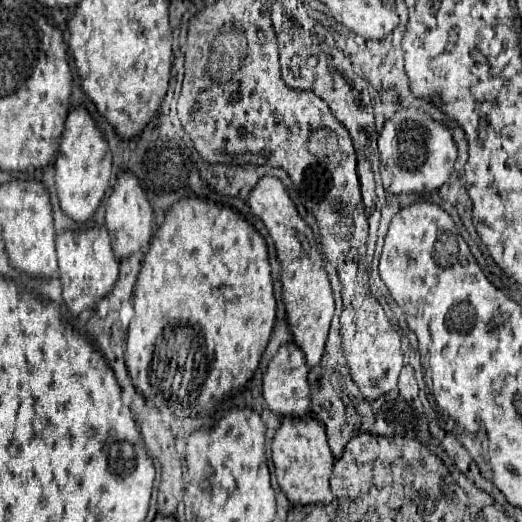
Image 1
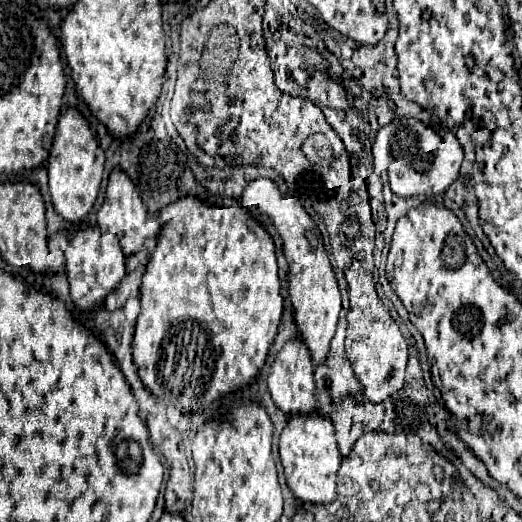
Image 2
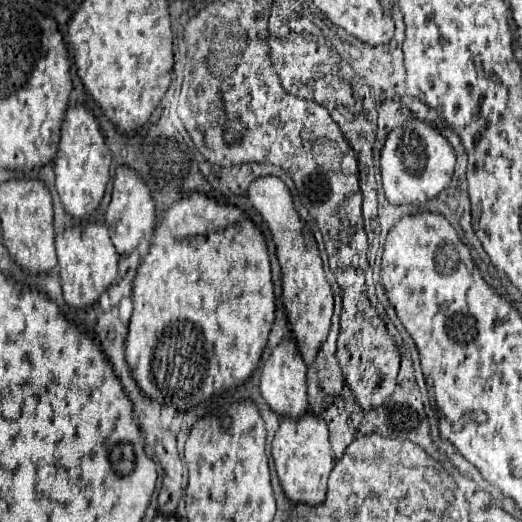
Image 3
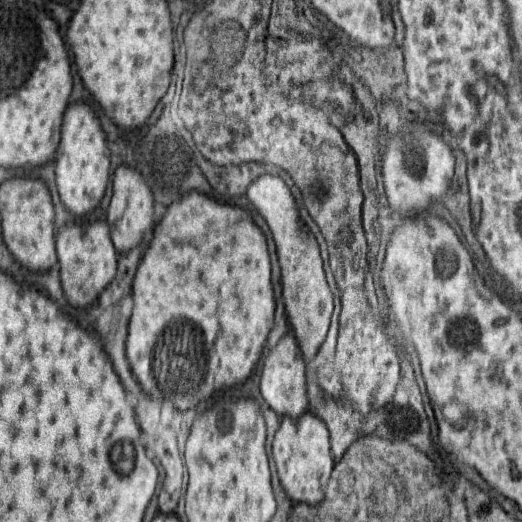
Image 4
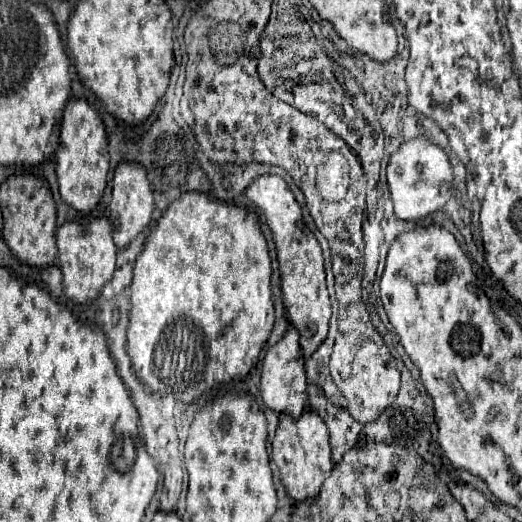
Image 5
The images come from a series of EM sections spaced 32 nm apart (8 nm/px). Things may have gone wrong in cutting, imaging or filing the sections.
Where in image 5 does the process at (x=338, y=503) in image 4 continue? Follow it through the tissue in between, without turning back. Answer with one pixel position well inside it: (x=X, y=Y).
(x=383, y=516)

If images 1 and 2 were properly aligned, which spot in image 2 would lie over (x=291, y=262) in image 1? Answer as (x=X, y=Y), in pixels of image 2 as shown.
(x=298, y=260)

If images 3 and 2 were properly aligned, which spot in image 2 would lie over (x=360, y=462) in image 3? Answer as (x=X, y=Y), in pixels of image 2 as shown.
(x=367, y=460)

